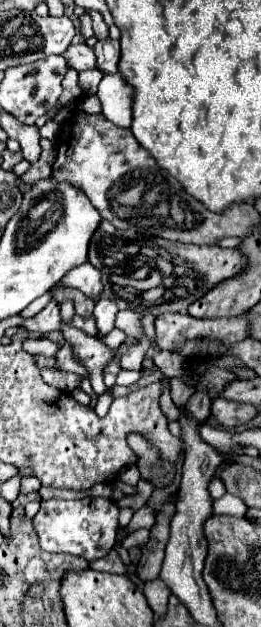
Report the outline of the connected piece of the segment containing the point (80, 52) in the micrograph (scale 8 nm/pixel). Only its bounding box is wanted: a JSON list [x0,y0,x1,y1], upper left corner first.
[65,44,97,72]

